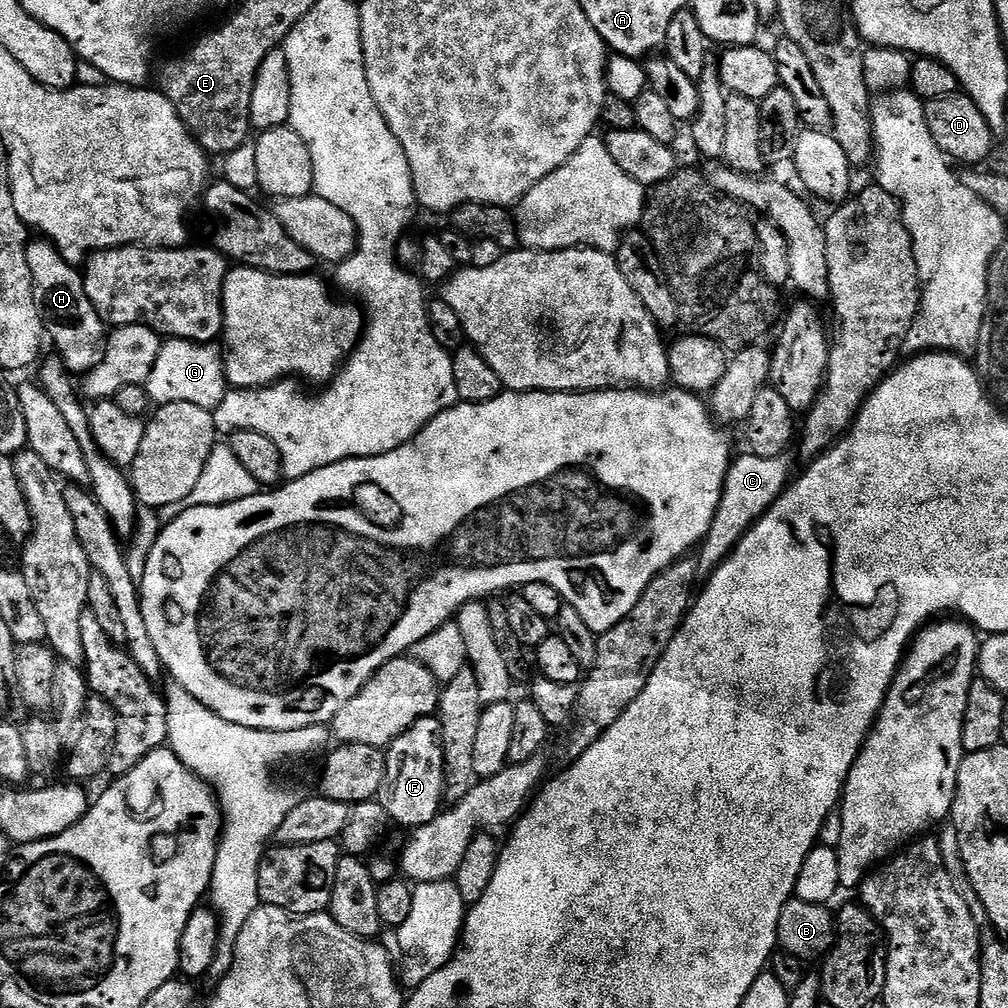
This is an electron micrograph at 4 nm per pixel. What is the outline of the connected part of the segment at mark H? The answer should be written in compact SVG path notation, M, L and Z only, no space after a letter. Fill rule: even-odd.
M36 238L33 244L31 241L27 245L26 266L32 275L34 306L44 323L47 339L56 343L55 351L69 373L91 372L104 351L106 325L86 294L81 269L68 264L56 247L44 238Z

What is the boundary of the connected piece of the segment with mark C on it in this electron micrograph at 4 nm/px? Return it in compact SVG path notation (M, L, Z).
M751 454L737 455L728 468L728 473L724 479L724 489L722 498L718 502L718 510L714 514L714 522L710 522L710 530L698 545L698 563L701 573L711 574L723 562L724 559L738 546L738 542L760 521L763 516L770 511L772 503L784 493L784 489L790 483L792 472L791 455L785 454L778 458L758 458Z

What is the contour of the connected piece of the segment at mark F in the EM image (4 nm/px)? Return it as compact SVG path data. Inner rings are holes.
M435 715L414 722L410 730L389 744L384 752L384 762L386 770L378 799L393 825L401 824L407 830L415 830L440 815L445 803L444 751L440 741L440 722Z

